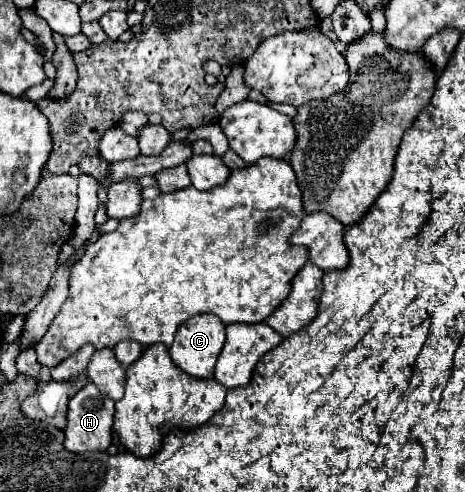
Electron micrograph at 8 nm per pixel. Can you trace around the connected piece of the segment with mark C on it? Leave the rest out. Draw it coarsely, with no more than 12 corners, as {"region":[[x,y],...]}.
{"region":[[198,314],[178,328],[174,364],[212,378],[224,346],[222,320]]}

